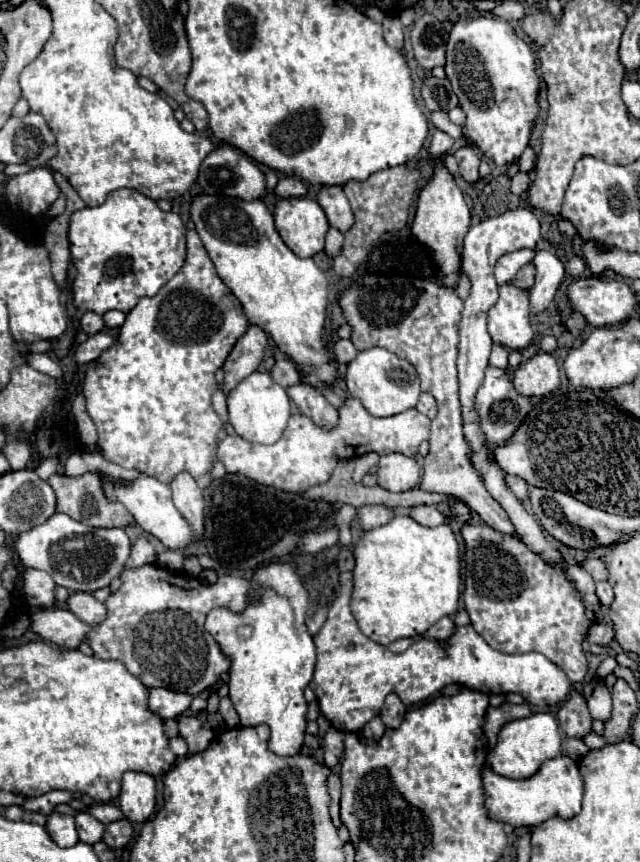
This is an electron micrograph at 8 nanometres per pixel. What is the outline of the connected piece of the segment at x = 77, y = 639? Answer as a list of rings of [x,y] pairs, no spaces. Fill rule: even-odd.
[[[44,608],[30,614],[30,630],[62,648],[78,648],[80,642],[86,640],[90,626],[78,620],[70,610]]]

